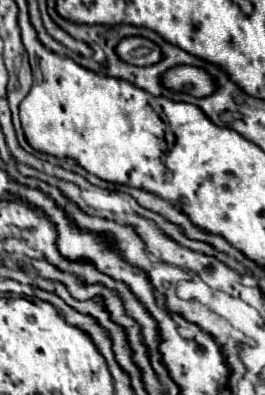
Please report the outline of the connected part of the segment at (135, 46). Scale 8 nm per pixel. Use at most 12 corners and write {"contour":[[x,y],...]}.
{"contour":[[147,38],[117,44],[117,56],[133,66],[151,66],[161,50]]}

